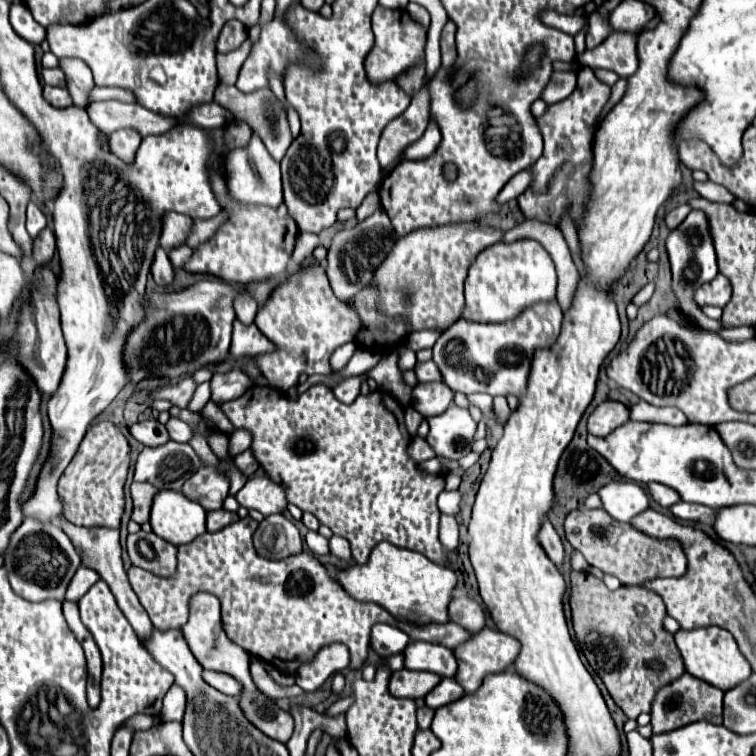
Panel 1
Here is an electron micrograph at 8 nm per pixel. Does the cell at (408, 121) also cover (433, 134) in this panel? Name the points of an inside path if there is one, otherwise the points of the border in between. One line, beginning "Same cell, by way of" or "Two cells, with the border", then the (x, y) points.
Two cells, with the border (384, 169), (388, 168), (399, 157), (402, 149), (406, 148), (407, 144), (412, 144), (422, 137), (430, 121)

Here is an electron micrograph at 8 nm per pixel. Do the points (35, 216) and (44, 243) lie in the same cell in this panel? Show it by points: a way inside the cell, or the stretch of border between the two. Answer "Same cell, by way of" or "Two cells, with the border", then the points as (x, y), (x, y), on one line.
Two cells, with the border (33, 238), (36, 238), (48, 225)

